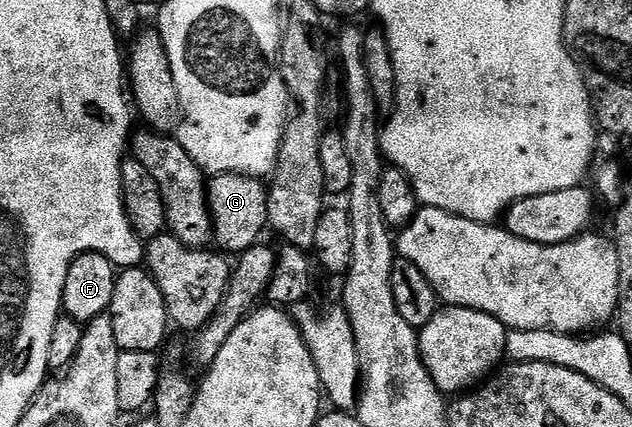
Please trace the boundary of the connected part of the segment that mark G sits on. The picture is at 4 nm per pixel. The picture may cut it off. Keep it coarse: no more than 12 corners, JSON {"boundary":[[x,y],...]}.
{"boundary":[[217,174],[207,203],[220,251],[238,256],[268,229],[268,187]]}

